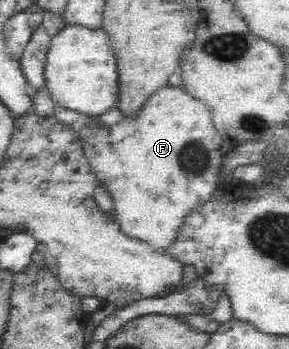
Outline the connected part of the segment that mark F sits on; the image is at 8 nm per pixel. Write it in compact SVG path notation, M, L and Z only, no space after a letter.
M182 87L157 88L153 95L131 117L114 124L101 124L99 118L81 115L71 125L82 140L85 156L89 158L98 185L104 187L113 202L114 219L121 225L121 233L150 245L152 250L165 251L187 212L198 203L207 201L219 181L223 161L223 136L211 121L210 108L191 97Z

